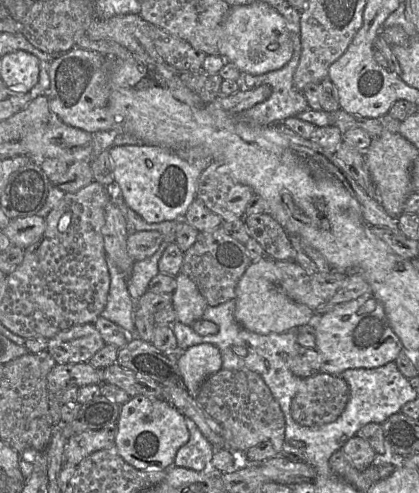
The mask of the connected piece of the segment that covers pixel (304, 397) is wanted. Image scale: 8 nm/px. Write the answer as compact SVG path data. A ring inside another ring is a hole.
M318 372L303 379L302 388L292 400L291 415L299 425L318 427L336 421L345 410L350 398L347 382L339 376Z

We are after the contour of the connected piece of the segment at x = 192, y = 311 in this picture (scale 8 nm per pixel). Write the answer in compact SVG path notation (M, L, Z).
M183 272L176 277L176 288L172 293L172 307L178 322L191 326L201 320L208 307L195 283Z

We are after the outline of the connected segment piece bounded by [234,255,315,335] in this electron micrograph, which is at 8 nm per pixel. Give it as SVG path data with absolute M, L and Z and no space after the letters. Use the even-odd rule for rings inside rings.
M263 256L260 260L252 262L242 275L236 286L236 308L234 317L246 330L261 334L280 334L298 327L313 324L315 312L304 304L290 299L280 286L281 273L275 260Z

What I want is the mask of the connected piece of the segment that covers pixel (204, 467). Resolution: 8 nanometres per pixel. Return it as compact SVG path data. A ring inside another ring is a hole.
M186 418L186 424L190 438L186 444L179 448L173 464L168 469L178 466L195 471L217 472L211 463L214 453L213 446L191 419Z

